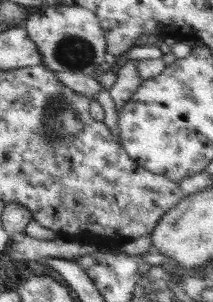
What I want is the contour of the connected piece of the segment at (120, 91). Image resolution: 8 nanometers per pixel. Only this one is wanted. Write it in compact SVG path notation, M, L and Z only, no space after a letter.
M136 58L127 59L123 67L120 67L117 80L110 88L110 95L114 98L118 112L122 112L125 104L139 90L143 82Z

